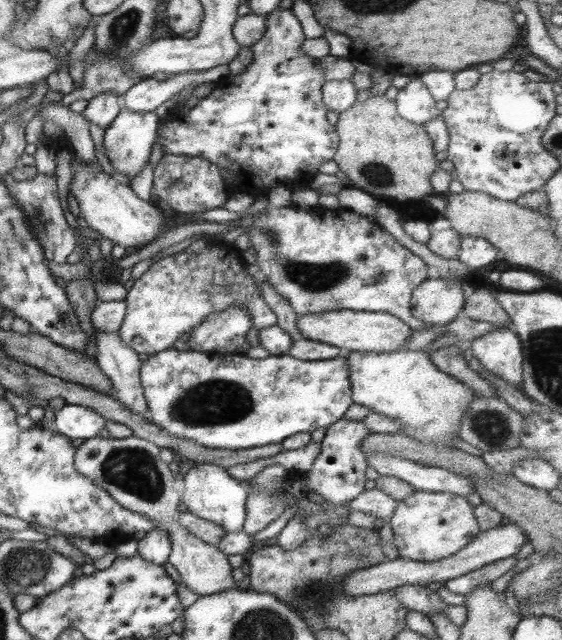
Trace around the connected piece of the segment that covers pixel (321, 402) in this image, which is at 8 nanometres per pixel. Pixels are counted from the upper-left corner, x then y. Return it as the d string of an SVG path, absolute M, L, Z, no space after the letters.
M171 347L163 349L159 353L149 354L145 362L140 365L140 385L147 403L147 410L151 413L151 423L160 427L161 431L171 435L193 441L197 445L209 447L209 449L251 449L256 446L281 444L286 437L291 437L296 433L310 433L316 429L325 429L329 425L335 424L342 419L347 408L352 404L351 389L349 383L349 352L341 354L323 361L301 361L290 355L271 355L263 359L248 358L244 354L223 354L207 353L203 351L182 350L178 351Z

